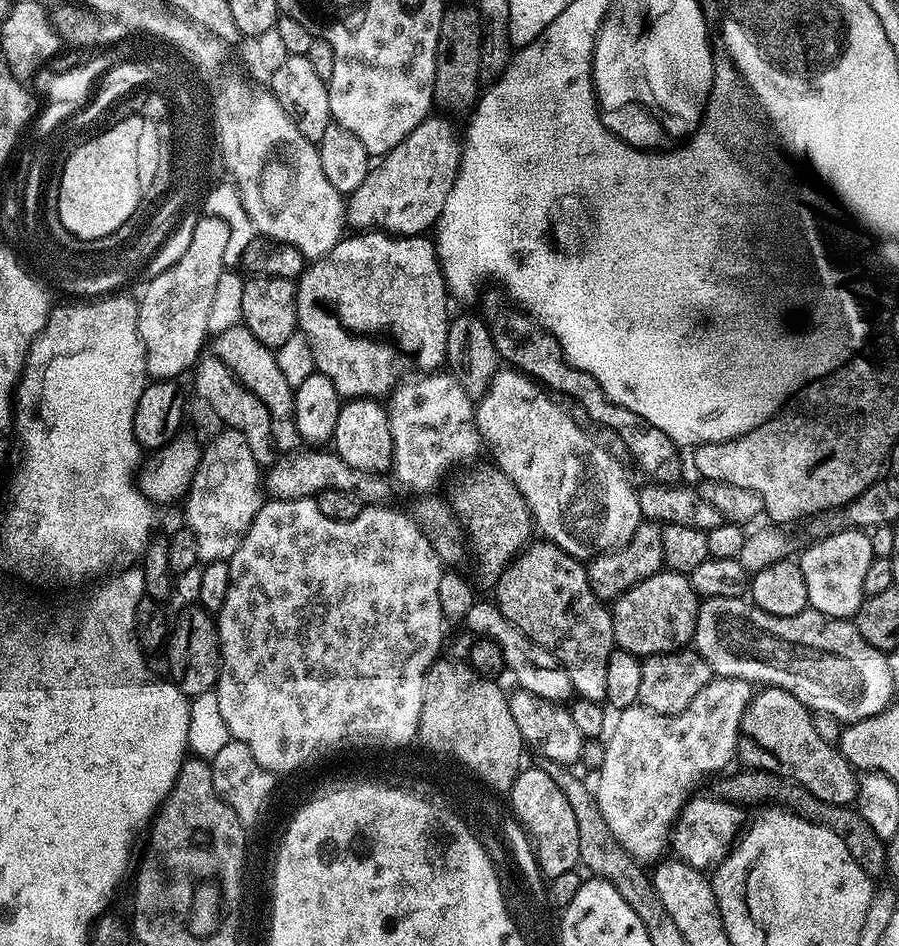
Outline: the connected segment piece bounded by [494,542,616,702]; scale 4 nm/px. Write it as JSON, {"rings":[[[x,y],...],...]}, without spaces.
{"rings":[[[551,542],[531,543],[507,568],[494,589],[494,603],[514,627],[555,657],[581,701],[606,701],[606,662],[614,650],[612,613],[590,590],[588,569]]]}

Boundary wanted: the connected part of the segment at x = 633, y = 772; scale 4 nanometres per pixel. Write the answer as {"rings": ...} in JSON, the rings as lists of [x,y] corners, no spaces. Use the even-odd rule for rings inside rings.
{"rings":[[[722,676],[698,690],[694,702],[682,714],[663,716],[633,706],[617,715],[620,717],[612,728],[612,737],[604,744],[605,761],[594,791],[612,837],[637,861],[655,861],[665,855],[671,827],[693,791],[692,783],[729,767],[742,740],[740,723],[753,697],[751,680]]]}

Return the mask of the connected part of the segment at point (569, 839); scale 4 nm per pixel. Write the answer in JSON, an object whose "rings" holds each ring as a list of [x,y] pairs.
{"rings":[[[539,766],[521,770],[513,783],[510,808],[520,827],[527,833],[534,863],[545,872],[548,880],[573,871],[580,864],[578,821],[574,818],[574,810],[570,810],[570,802],[566,802],[566,794],[558,790],[558,782],[554,782],[546,770]]]}

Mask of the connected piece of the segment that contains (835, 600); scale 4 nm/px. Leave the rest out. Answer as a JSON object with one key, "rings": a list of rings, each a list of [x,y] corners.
{"rings":[[[851,526],[845,529],[845,532],[836,530],[831,536],[809,543],[809,548],[805,552],[803,549],[798,556],[802,578],[806,578],[809,605],[823,616],[833,618],[855,617],[865,598],[862,581],[874,558],[871,535]]]}

